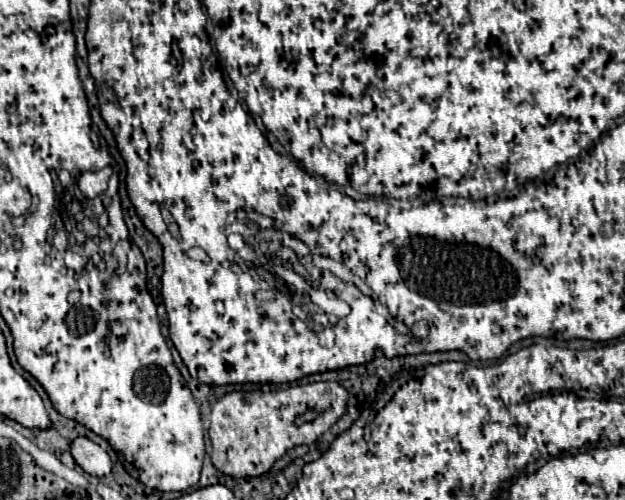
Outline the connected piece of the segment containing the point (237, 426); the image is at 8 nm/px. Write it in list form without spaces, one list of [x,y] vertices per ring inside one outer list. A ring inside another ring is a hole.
[[[338,382],[296,384],[284,390],[228,392],[212,406],[209,437],[212,464],[232,476],[250,478],[268,472],[286,450],[316,442],[344,414],[348,392]]]

